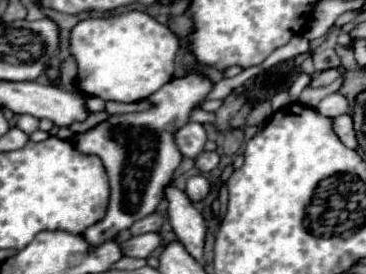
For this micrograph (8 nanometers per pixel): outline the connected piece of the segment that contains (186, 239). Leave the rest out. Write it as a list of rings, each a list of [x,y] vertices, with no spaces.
[[[175,186],[165,188],[165,196],[169,200],[169,222],[173,226],[173,232],[177,234],[179,242],[185,246],[185,250],[195,258],[203,258],[203,244],[205,244],[205,220],[201,212],[191,204],[185,192],[177,190]]]

